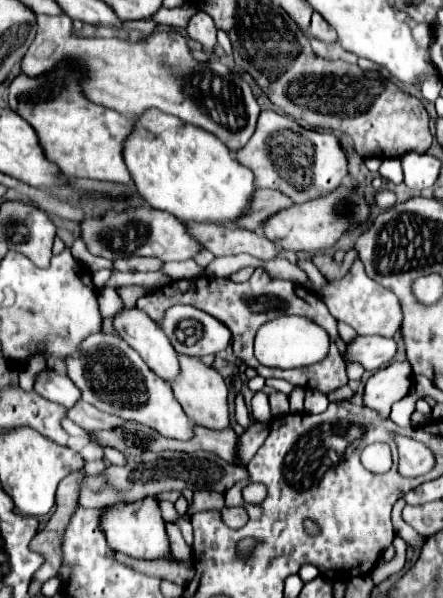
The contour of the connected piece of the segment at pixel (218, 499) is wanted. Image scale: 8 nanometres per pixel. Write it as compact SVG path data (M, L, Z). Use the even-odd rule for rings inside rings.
M195 491L193 501L189 505L189 515L205 509L217 509L223 507L223 495L217 491Z

